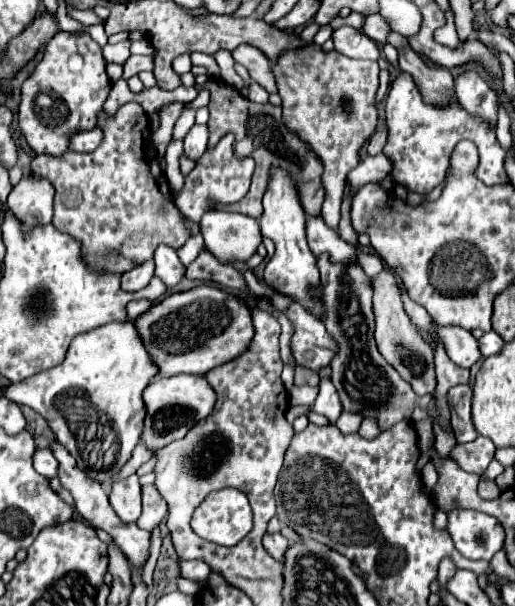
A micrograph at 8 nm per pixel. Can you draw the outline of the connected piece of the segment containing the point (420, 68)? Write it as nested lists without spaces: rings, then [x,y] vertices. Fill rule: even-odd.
[[[412,49],[400,51],[400,69],[408,71],[416,85],[420,85],[420,93],[424,93],[424,101],[428,103],[446,103],[450,95],[454,95],[454,77],[444,67],[428,67],[424,59]]]

